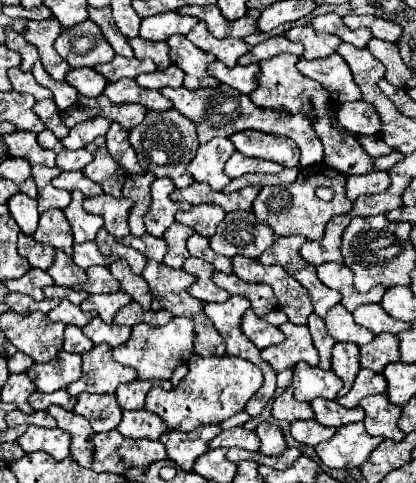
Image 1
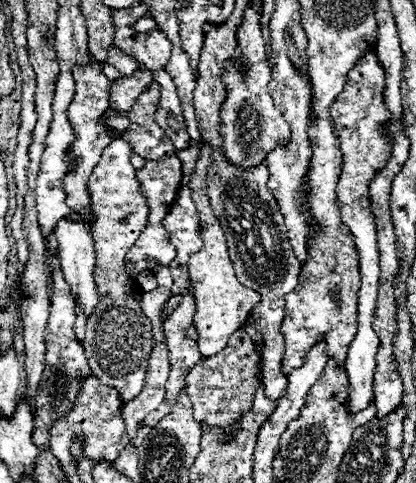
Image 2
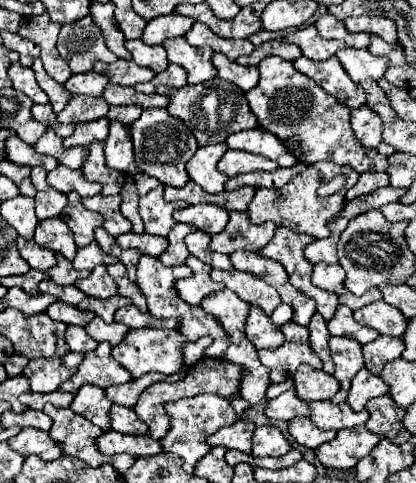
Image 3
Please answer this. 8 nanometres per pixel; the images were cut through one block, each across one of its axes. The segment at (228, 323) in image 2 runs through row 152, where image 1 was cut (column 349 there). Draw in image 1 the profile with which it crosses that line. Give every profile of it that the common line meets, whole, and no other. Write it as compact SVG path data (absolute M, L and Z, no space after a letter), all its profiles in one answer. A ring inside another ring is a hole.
M322 162L314 164L312 168L300 168L296 182L262 188L254 200L254 214L262 224L268 224L276 236L300 234L308 240L320 240L326 222L338 214L346 214L352 208L352 202L344 196L344 184L346 184L346 176ZM320 186L328 186L334 190L334 198L330 202L322 202L316 198L314 192Z

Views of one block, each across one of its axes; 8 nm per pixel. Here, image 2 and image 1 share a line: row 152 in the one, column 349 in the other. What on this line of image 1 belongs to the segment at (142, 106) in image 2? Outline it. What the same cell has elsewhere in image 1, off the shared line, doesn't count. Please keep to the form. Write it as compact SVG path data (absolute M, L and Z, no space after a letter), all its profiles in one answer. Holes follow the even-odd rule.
M278 54L274 58L260 62L260 68L262 68L260 84L248 96L260 108L282 108L284 112L304 112L312 120L316 134L320 136L320 140L324 144L324 164L328 164L330 168L336 168L342 174L364 174L364 172L368 172L368 168L372 168L372 158L362 150L362 146L358 144L358 140L354 136L340 134L340 124L338 124L336 116L330 112L332 102L328 100L326 88L320 82L300 74L296 68L298 60L300 60L300 56Z

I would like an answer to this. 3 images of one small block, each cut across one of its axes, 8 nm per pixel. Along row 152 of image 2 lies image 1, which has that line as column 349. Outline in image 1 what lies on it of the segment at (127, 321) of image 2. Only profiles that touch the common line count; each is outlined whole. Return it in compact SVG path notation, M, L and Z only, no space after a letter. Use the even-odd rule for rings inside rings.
M364 100L340 104L336 110L336 118L338 118L338 124L350 130L352 134L374 136L380 132L380 118L376 116L376 110L372 108L372 104Z

